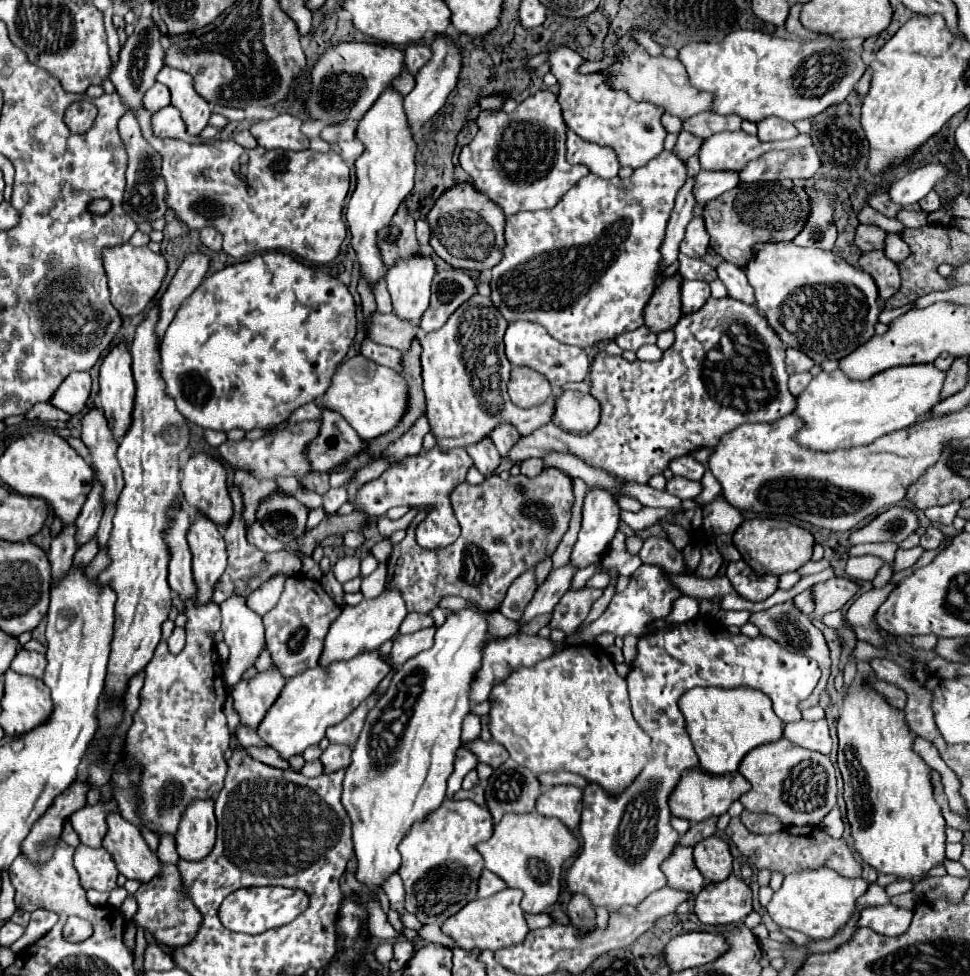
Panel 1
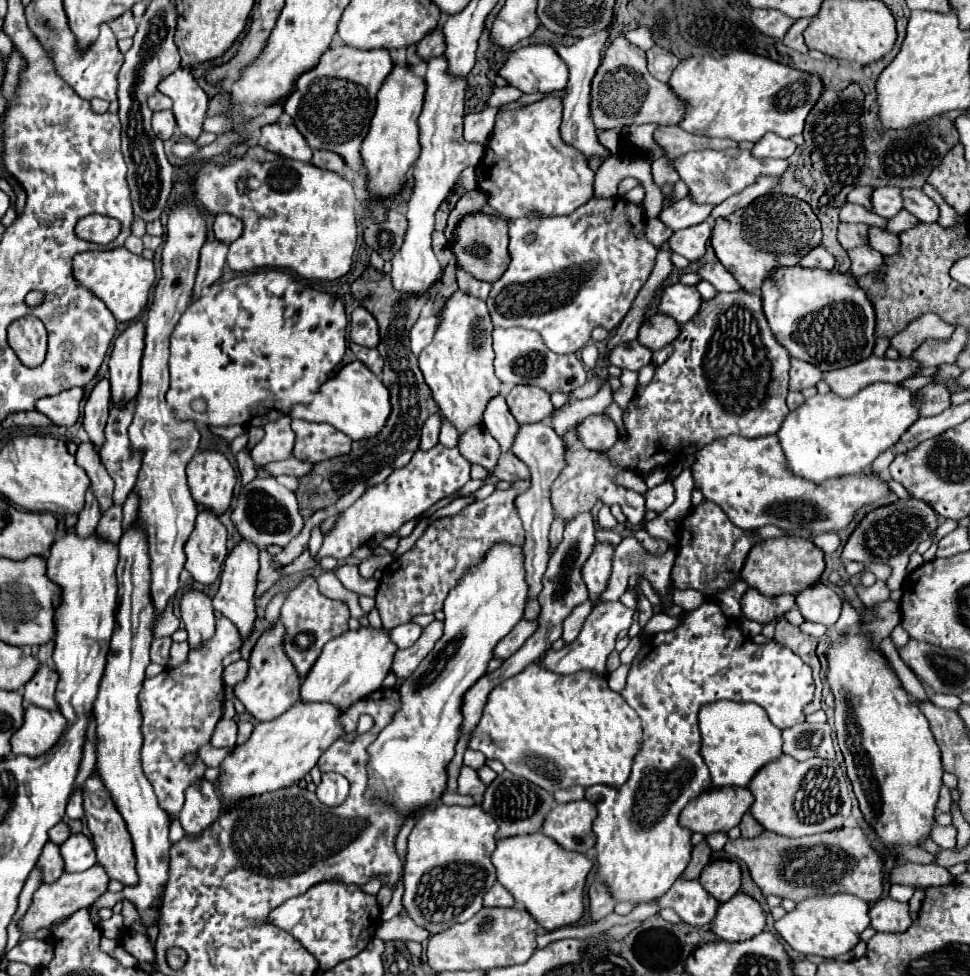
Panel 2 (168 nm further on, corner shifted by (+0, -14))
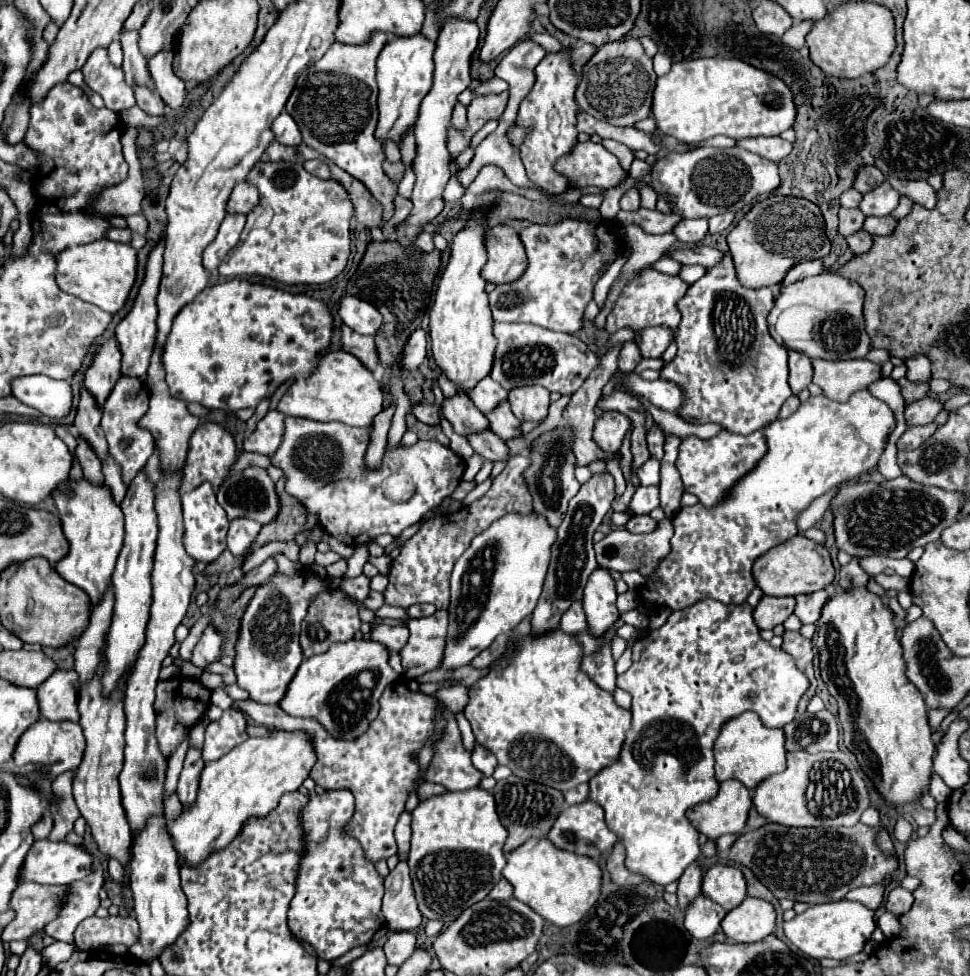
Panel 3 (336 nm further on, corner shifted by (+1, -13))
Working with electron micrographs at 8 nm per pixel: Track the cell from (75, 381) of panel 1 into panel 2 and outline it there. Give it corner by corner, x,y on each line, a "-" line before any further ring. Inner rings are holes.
73,387
53,397
43,397
37,401
37,411
47,415
59,427
71,427
79,419
79,405
83,399
83,389

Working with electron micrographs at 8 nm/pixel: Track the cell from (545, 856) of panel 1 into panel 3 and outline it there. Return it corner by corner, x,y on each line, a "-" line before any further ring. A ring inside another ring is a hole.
530,838
530,842
524,842
518,850
506,854
506,868
504,868
504,878
514,886
514,896
532,906
544,920
548,920
554,926
572,926
576,924
582,916
588,914
588,910
594,906
594,902
598,900
600,894
600,886
602,886
602,870
598,866
598,862
590,856
578,856
574,852
566,852
556,848
548,838

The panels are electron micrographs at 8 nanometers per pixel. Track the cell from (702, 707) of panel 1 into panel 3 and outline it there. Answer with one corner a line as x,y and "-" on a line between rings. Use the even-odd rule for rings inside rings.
744,712
732,720
728,720
714,742
714,758
716,758
716,780
740,780
746,788
754,790
762,780
772,774
786,770
786,748
784,748
784,730
782,728
766,728
758,714

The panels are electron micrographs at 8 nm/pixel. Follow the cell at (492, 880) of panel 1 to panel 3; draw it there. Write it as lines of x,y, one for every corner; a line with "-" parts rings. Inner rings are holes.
502,878
502,880
490,890
490,898
494,898
494,900
508,900
508,898
512,898
512,886
510,886
510,882
508,882
506,878

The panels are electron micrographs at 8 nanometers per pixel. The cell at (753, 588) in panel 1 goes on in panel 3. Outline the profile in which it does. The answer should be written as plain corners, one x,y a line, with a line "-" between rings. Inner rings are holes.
764,596
760,604
754,608
754,620
760,630
772,630
778,624
784,624
784,620
794,612
796,600
794,598
776,598
776,596

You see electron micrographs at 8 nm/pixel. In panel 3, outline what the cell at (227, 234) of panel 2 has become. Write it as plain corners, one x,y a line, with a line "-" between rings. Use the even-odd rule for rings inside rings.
240,182
234,186
228,200
228,212
250,212
258,204
260,192
250,182

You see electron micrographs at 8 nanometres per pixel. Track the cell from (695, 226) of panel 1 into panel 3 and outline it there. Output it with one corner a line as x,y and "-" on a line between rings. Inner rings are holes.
682,220
678,222
678,226
674,226
672,232
680,238
680,242
700,242
708,232
708,220

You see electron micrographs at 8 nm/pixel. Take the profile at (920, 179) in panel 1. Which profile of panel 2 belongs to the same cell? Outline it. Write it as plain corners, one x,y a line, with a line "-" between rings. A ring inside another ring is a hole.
899,187
875,189
871,195
871,201
873,201
873,213
877,213
885,219
895,217
903,209
903,197
901,197

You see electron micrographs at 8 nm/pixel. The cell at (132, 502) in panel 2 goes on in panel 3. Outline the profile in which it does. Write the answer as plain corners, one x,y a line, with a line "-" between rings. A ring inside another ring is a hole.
155,448
154,453
146,462
146,474
148,474
148,478
156,484
158,482
158,478
161,477
160,473
160,453
157,448

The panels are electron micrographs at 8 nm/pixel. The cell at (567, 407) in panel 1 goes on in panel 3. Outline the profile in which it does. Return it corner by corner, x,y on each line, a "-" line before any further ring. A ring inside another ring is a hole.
604,412
594,426
594,442
606,452
618,452
626,432
630,430
630,418
620,412

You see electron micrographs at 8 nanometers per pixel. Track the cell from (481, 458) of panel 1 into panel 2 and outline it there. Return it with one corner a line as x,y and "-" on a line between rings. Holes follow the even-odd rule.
483,425
473,427
459,437
459,451
471,465
481,465
487,471
495,469
501,455
499,443
489,435

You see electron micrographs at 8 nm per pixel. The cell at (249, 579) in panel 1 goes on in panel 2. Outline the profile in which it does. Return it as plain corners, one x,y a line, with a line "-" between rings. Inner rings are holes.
245,449
237,453
237,461
239,461
239,473
241,473
241,487
245,487
251,479
255,479
255,463
249,451

